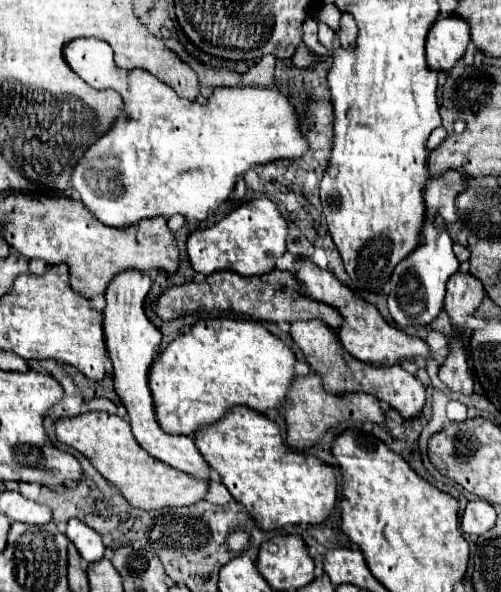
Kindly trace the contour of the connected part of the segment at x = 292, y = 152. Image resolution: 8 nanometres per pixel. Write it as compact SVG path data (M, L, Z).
M78 38L78 40L74 40L74 42L70 42L66 46L64 56L66 56L66 62L70 64L70 68L80 78L84 78L90 86L94 86L98 90L102 90L102 88L114 88L124 98L124 114L118 118L118 122L112 126L112 130L102 140L98 140L94 146L90 146L90 150L86 150L86 154L78 160L78 164L76 164L76 168L72 172L72 186L74 186L74 190L80 192L84 206L102 224L106 224L106 226L126 228L126 226L138 224L140 220L146 220L146 218L154 218L154 216L170 218L174 214L182 214L188 220L204 220L208 216L208 212L216 210L224 200L228 200L238 174L244 174L254 164L264 164L264 162L270 162L270 160L278 160L278 158L300 158L308 150L306 140L300 136L298 118L294 114L292 104L288 102L288 98L282 92L278 92L274 88L254 88L254 86L246 86L246 88L240 88L240 86L234 86L234 88L216 88L214 94L206 102L190 102L186 98L180 98L166 82L154 78L146 70L130 70L130 72L126 72L126 70L116 68L116 64L114 64L114 52L112 52L112 48L104 40L98 40L98 38Z

